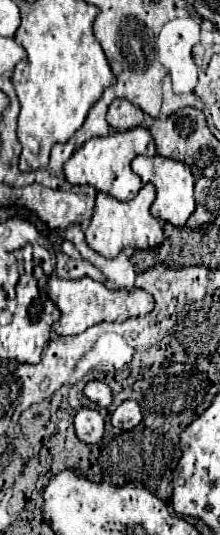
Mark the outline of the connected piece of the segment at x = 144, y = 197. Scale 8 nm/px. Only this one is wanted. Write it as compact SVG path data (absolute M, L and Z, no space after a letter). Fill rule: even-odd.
M151 183L143 185L143 189L139 191L139 195L131 201L117 201L105 193L97 193L97 201L95 201L95 209L93 209L93 217L91 217L91 225L85 231L87 235L87 245L97 251L99 255L113 259L119 251L123 251L125 247L133 247L133 249L153 249L157 245L163 243L165 235L163 235L163 227L161 223L149 213L149 207L155 199L155 187Z

